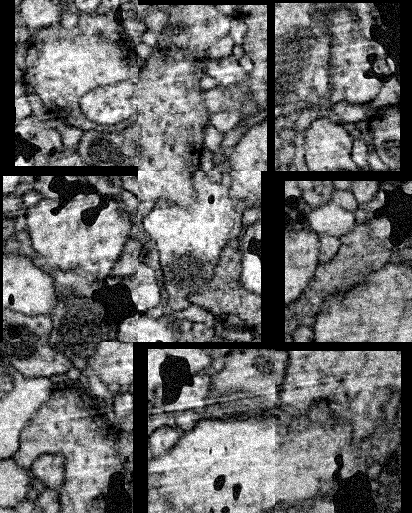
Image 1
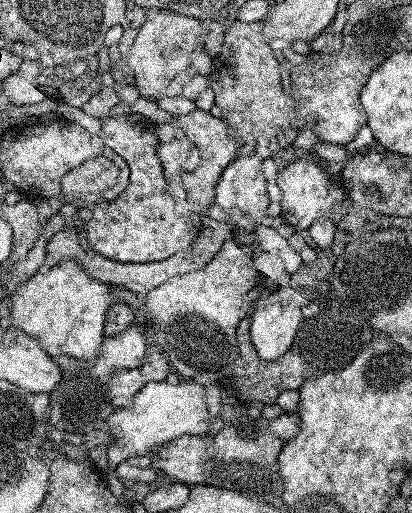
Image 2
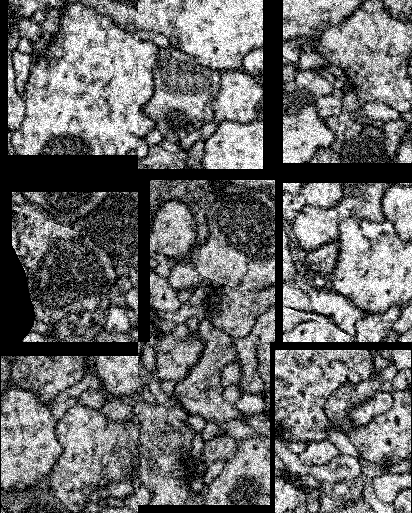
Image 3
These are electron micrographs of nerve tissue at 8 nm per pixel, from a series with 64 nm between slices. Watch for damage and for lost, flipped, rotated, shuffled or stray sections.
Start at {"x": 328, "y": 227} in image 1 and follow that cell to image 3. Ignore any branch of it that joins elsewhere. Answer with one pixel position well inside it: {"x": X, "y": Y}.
{"x": 182, "y": 277}

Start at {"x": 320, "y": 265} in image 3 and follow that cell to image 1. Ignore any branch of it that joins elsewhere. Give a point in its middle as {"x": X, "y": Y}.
{"x": 130, "y": 264}

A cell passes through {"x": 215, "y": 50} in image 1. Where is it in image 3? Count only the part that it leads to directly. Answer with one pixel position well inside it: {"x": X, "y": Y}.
{"x": 255, "y": 477}

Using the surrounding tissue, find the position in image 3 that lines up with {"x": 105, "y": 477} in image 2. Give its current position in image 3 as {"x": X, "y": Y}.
{"x": 345, "y": 79}

